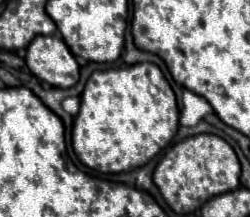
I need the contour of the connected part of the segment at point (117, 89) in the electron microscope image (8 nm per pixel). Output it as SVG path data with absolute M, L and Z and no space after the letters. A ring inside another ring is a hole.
M136 63L122 69L94 71L82 91L80 111L74 119L72 129L72 147L78 159L100 173L122 173L146 165L156 157L174 137L178 129L178 105L172 87L164 79L162 71L154 63Z

